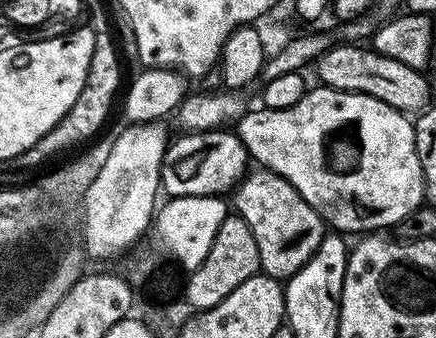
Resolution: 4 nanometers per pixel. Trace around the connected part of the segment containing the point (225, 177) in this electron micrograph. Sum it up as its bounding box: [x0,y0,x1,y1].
[160,128,250,199]

